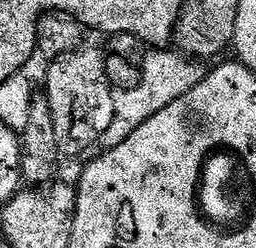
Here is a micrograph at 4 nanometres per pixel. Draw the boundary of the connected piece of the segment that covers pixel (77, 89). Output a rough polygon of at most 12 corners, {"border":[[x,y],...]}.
{"border":[[82,45],[48,64],[44,90],[62,156],[107,133],[106,52]]}

